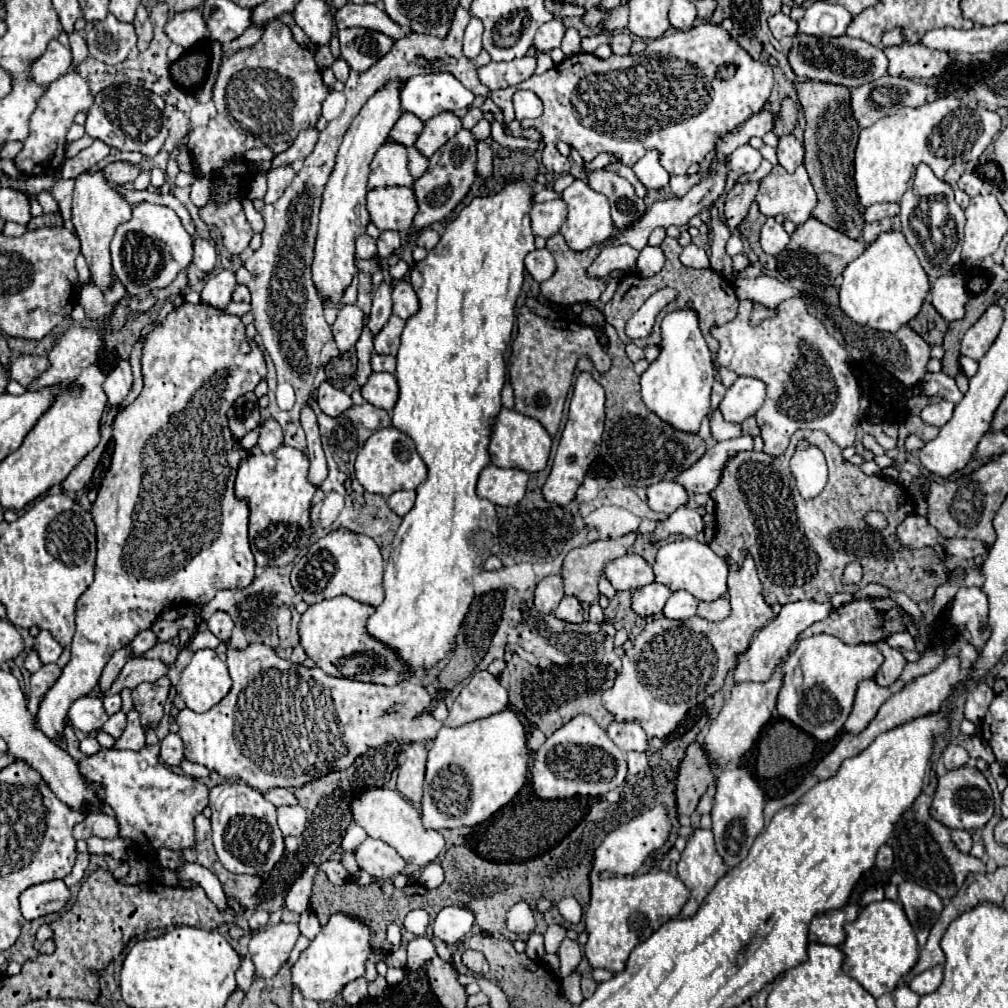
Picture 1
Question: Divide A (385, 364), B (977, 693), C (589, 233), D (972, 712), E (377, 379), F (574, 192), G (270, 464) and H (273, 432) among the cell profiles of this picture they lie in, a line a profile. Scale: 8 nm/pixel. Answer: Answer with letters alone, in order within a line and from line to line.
A
B D
C F
E
G
H

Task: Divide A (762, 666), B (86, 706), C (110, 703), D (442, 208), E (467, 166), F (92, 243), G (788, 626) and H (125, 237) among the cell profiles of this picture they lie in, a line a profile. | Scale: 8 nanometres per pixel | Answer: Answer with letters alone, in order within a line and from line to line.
A G
B
C
D E
F
H

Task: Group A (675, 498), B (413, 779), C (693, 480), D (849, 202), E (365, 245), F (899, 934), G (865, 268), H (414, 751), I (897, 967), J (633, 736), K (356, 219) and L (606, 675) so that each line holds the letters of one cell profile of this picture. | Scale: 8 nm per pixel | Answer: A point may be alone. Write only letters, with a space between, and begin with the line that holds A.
A
B H
C
D
E
F I
G
J
K
L

